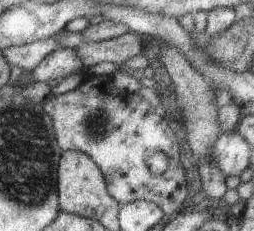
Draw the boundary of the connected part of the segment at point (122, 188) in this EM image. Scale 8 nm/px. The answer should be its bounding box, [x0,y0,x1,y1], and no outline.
[42,75,190,214]

